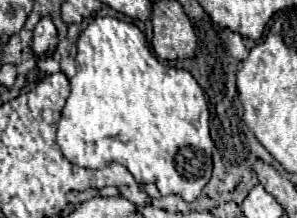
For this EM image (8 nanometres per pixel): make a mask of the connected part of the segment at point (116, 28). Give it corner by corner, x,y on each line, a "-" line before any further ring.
106,16
106,18
94,18
94,22
90,22
82,32
80,32
80,38
78,38
78,44
76,44
76,74
74,78
70,80
70,96
66,100
66,106
62,110
62,116
60,116
60,122
58,122
58,130
56,130
56,142
62,150
62,154
76,166
84,166
84,168
104,168
108,166
110,162
116,162
116,164
122,164
124,168
128,168
128,172
134,176
134,180
138,184
154,184
158,186
160,194
162,196
168,196
168,194
178,194
182,200
186,202
194,202
196,196
202,192
202,188
208,184
210,180
210,174
212,174
212,148
214,148
214,142
210,140
210,132
208,132
208,126
210,126
210,110
208,110
208,102
204,98
204,92
202,88
198,86
198,82
192,78
192,74
184,68
174,68
174,66
162,66
158,62
158,58
150,52
148,44
146,44
146,38
144,38
144,32
134,24
134,22
124,22
124,20
118,20
118,18
112,18
112,16

